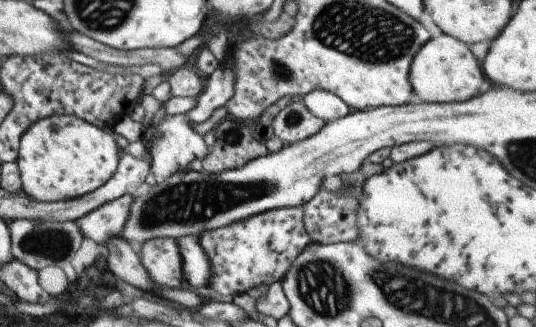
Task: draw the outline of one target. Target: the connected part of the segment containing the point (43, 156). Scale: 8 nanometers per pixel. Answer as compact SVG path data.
M73 114L51 115L23 133L16 163L23 192L30 199L57 202L81 198L103 186L115 174L121 153L111 132Z

